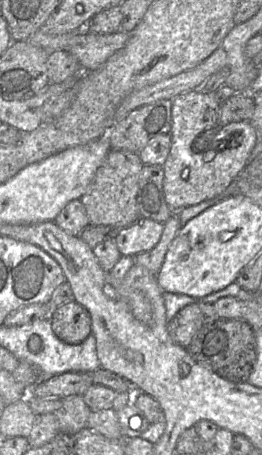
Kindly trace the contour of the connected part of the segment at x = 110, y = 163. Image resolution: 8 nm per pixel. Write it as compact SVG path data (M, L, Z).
M113 149L108 152L86 192L79 199L85 208L89 225L106 226L119 230L129 226L139 218L136 194L143 165L138 153Z

